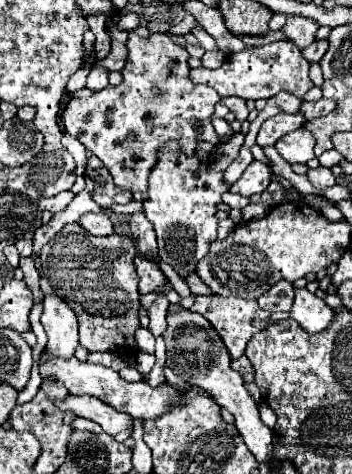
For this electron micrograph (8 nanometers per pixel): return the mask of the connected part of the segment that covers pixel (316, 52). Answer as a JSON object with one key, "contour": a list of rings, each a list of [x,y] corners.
{"contour":[[[316,40],[316,42],[312,42],[308,48],[302,50],[302,56],[304,56],[310,64],[314,64],[314,62],[320,62],[320,60],[322,60],[322,56],[326,54],[326,48],[328,48],[328,42],[326,42],[326,40]]]}

